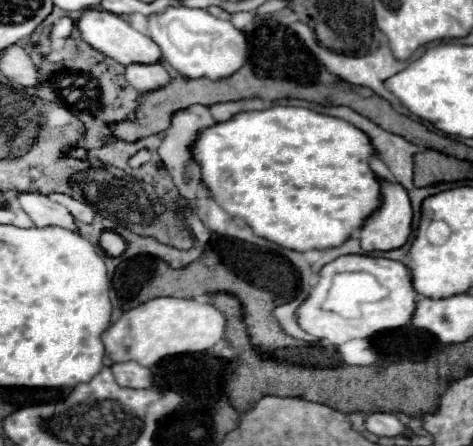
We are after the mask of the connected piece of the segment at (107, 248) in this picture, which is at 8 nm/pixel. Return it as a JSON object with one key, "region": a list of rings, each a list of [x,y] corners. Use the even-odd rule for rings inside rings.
{"region":[[[102,232],[100,246],[108,256],[120,256],[122,254],[122,236],[116,232]]]}

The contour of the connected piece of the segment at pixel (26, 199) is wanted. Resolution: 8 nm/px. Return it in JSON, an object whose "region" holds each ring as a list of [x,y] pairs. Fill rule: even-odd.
{"region":[[[26,192],[26,194],[20,194],[18,200],[20,200],[22,210],[32,218],[34,226],[38,226],[38,228],[60,226],[60,228],[78,232],[74,216],[64,206],[52,202],[48,196]]]}

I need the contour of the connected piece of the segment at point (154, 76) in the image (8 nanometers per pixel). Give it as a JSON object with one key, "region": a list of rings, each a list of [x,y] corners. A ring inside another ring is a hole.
{"region":[[[130,64],[126,66],[126,80],[138,92],[156,92],[156,88],[164,88],[172,76],[164,64]]]}

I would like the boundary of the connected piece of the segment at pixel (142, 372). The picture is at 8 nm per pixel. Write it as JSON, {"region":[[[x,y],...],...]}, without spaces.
{"region":[[[122,362],[122,364],[112,364],[112,374],[120,386],[128,388],[150,388],[154,384],[154,374],[150,368],[140,366],[136,362]]]}

